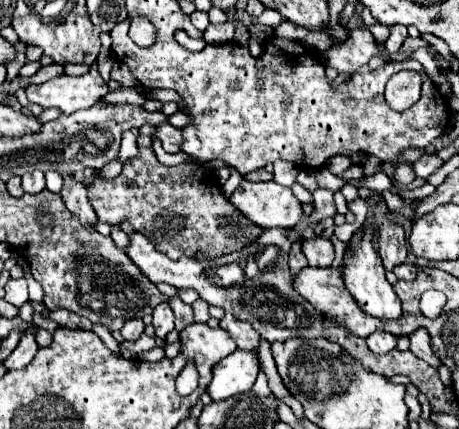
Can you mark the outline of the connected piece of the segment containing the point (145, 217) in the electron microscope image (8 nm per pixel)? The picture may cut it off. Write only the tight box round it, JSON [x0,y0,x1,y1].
[88,134,264,260]

